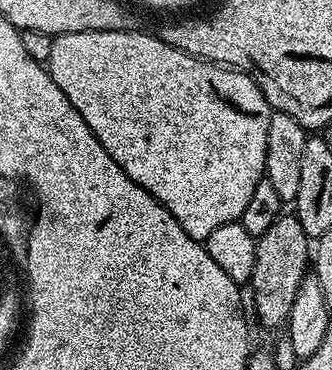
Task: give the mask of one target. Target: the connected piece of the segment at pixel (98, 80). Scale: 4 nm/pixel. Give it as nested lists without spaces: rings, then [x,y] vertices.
[[[103,30],[102,32],[72,32],[54,36],[51,58],[47,67],[55,86],[59,86],[59,90],[63,90],[63,94],[67,94],[71,106],[75,106],[75,110],[79,110],[83,122],[87,122],[91,134],[95,134],[95,138],[99,138],[103,150],[107,150],[107,154],[111,154],[111,158],[115,158],[115,162],[119,162],[122,170],[140,188],[151,193],[175,217],[179,226],[183,226],[183,230],[187,230],[187,234],[191,234],[191,238],[204,242],[211,234],[211,230],[219,230],[219,226],[236,224],[240,221],[243,210],[247,210],[247,202],[251,202],[251,194],[255,194],[255,186],[259,186],[259,182],[265,179],[267,126],[271,109],[263,98],[263,90],[259,90],[257,83],[247,73],[238,72],[236,68],[226,68],[224,64],[212,64],[210,60],[200,60],[198,56],[192,56],[163,42],[160,35],[153,33],[152,36],[149,32],[137,31]]]

